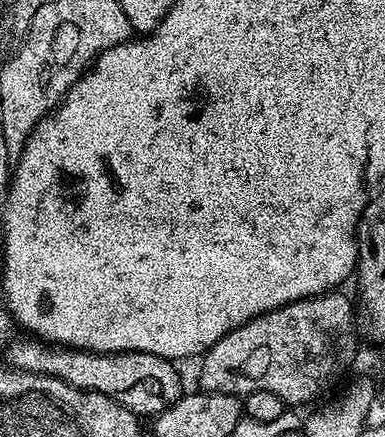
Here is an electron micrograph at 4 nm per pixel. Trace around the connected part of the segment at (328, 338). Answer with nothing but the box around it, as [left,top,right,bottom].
[197,289,356,405]

